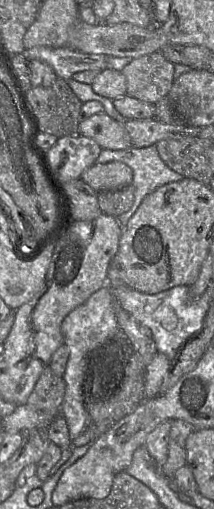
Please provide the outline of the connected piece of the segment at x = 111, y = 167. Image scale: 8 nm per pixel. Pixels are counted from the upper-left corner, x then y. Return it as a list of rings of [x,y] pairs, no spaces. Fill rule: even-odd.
[[[120,161],[95,163],[83,172],[81,178],[97,192],[117,190],[132,184],[133,170]]]

